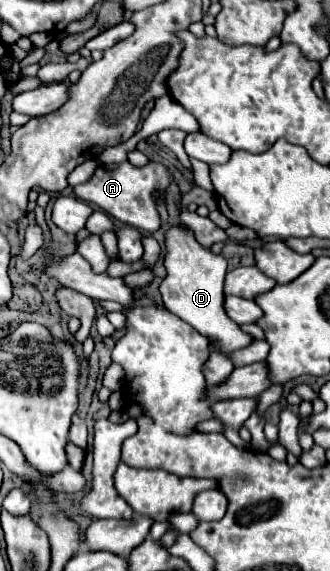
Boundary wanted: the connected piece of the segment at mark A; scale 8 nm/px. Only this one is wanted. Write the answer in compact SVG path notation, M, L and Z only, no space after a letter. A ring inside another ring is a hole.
M123 162L123 164L111 164L111 166L99 164L93 178L85 184L75 186L73 190L75 190L77 198L99 206L111 218L115 218L127 226L133 226L141 232L153 234L161 226L161 218L155 210L153 192L155 192L155 188L165 190L167 186L169 186L169 170L165 166L161 166L157 162L149 162L147 166L137 168L137 166L131 166L129 162Z

